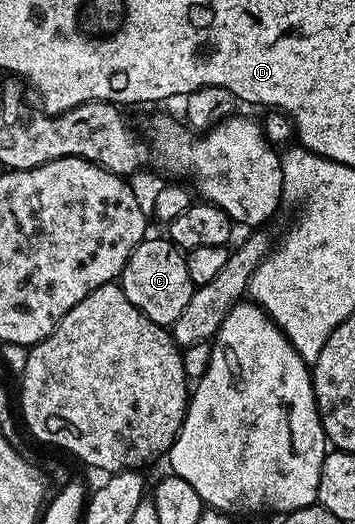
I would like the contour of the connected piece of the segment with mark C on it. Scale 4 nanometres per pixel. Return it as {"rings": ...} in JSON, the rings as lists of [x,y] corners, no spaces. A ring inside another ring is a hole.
{"rings":[[[147,238],[139,242],[124,266],[120,283],[124,294],[128,294],[128,302],[132,302],[136,310],[152,318],[152,322],[163,326],[174,325],[196,289],[192,278],[188,278],[188,266],[183,249],[170,243],[166,238]]]}

